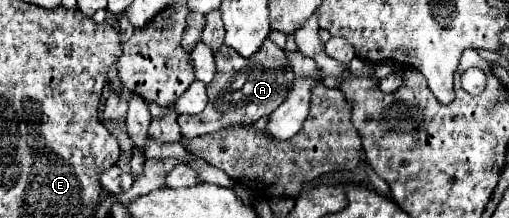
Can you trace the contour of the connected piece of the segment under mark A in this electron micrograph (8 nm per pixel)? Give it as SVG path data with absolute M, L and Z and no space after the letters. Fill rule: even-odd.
M266 39L258 53L252 57L240 57L228 45L222 45L216 53L216 73L222 73L222 89L214 81L214 101L200 115L180 115L178 125L184 137L198 137L206 133L220 131L228 125L252 125L260 117L270 115L286 97L290 83L294 81L294 71L290 69L284 51Z

